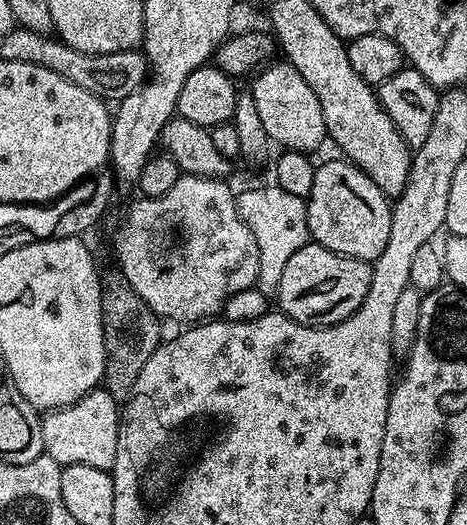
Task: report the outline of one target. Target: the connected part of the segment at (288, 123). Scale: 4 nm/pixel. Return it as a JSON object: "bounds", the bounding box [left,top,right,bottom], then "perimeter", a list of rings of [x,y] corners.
{"bounds":[249,61,328,152],"perimeter":[[[272,61],[264,65],[251,80],[249,93],[253,96],[253,104],[257,104],[261,124],[265,124],[265,132],[276,147],[279,145],[279,148],[288,150],[312,152],[311,150],[317,149],[322,142],[328,141],[321,104],[317,96],[313,96],[313,88],[305,84],[301,72],[297,72],[297,68],[293,68],[290,62]]]}

